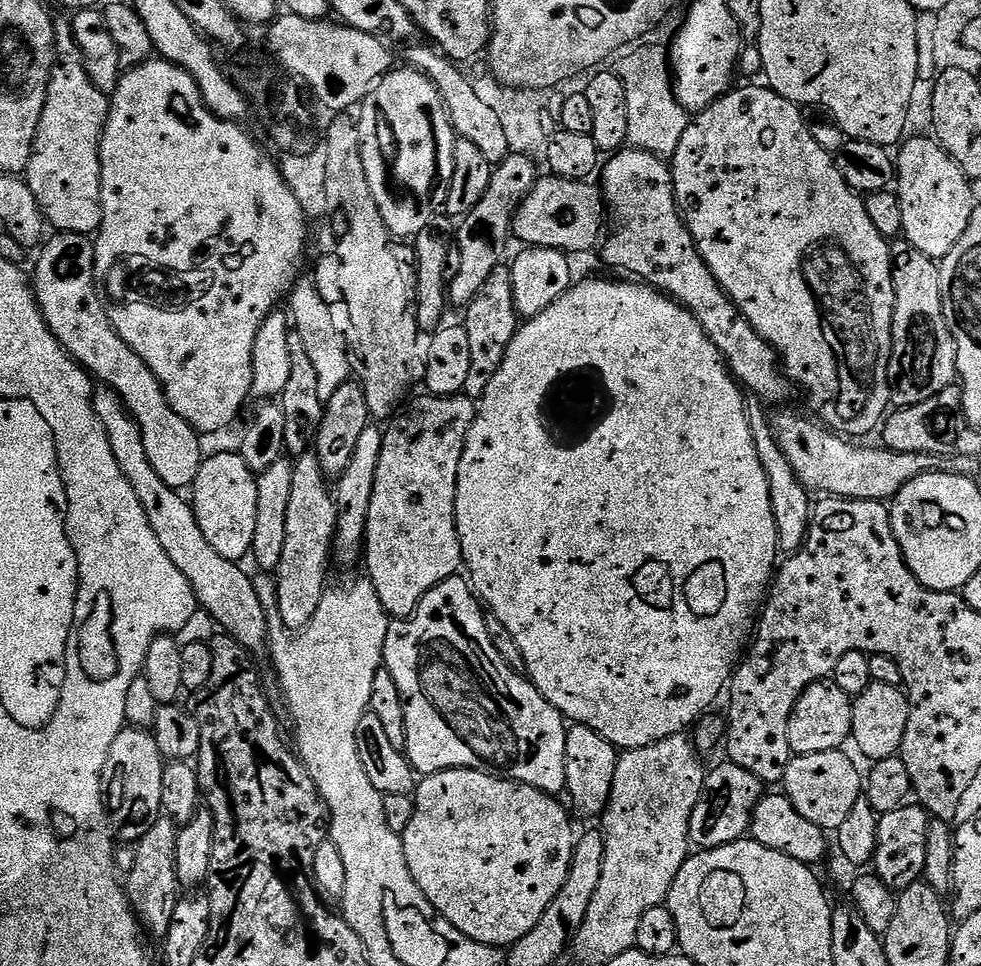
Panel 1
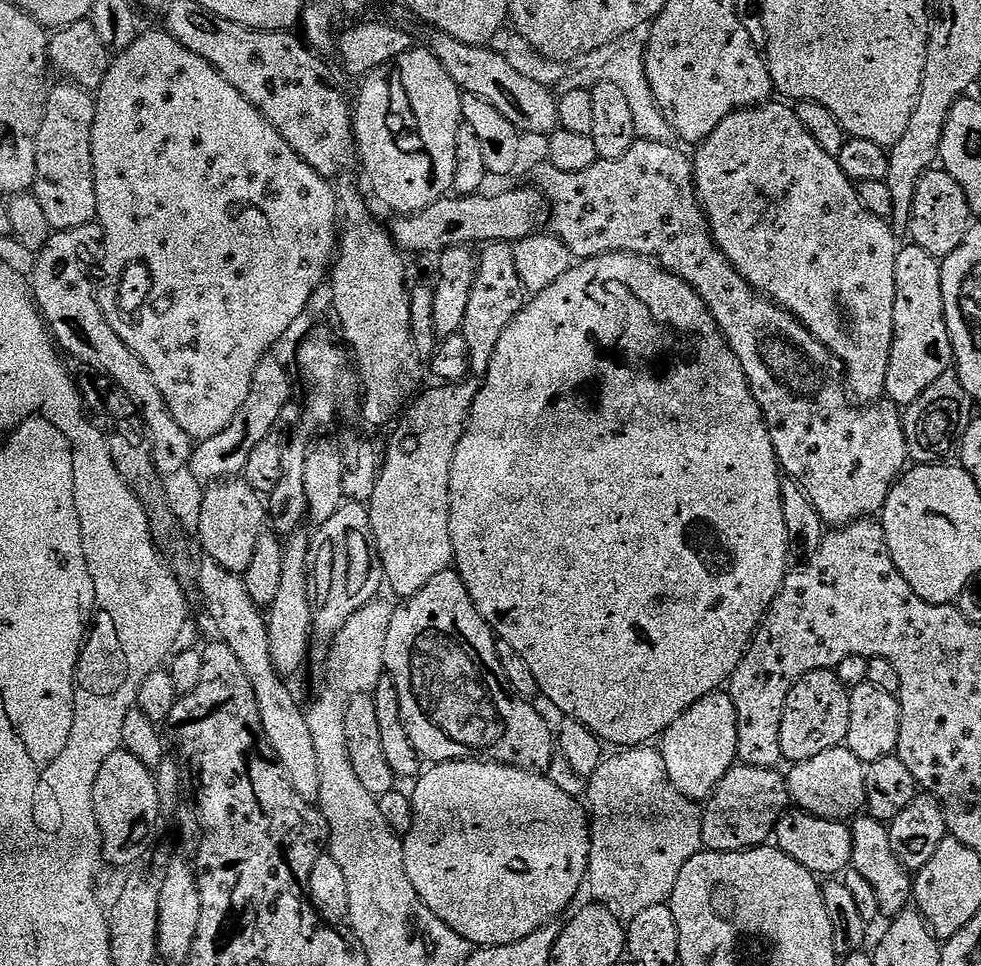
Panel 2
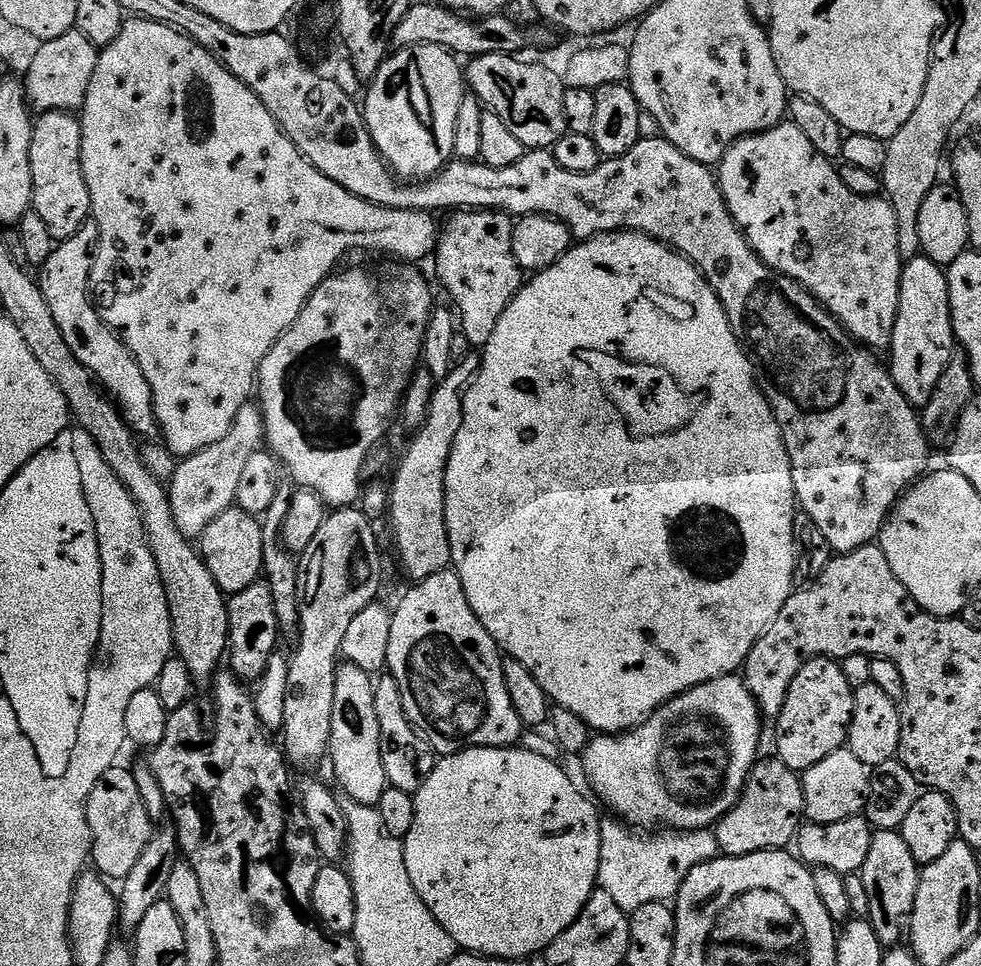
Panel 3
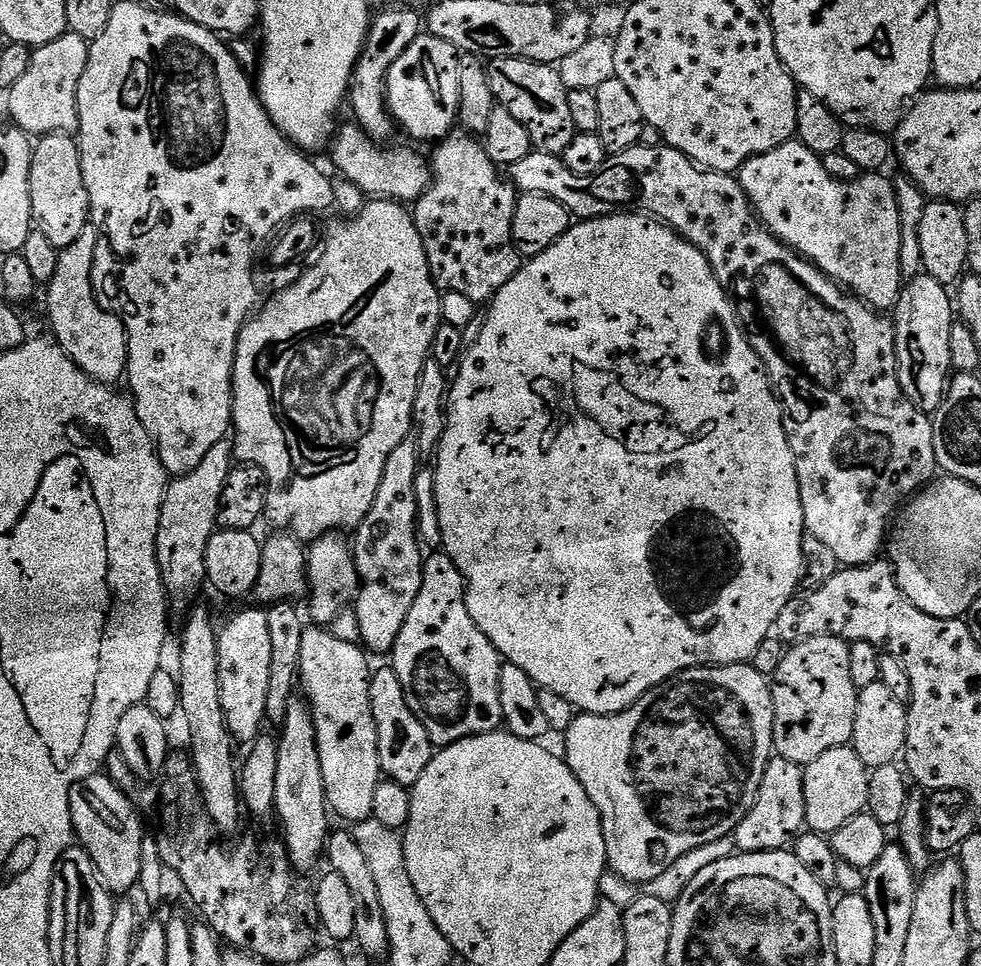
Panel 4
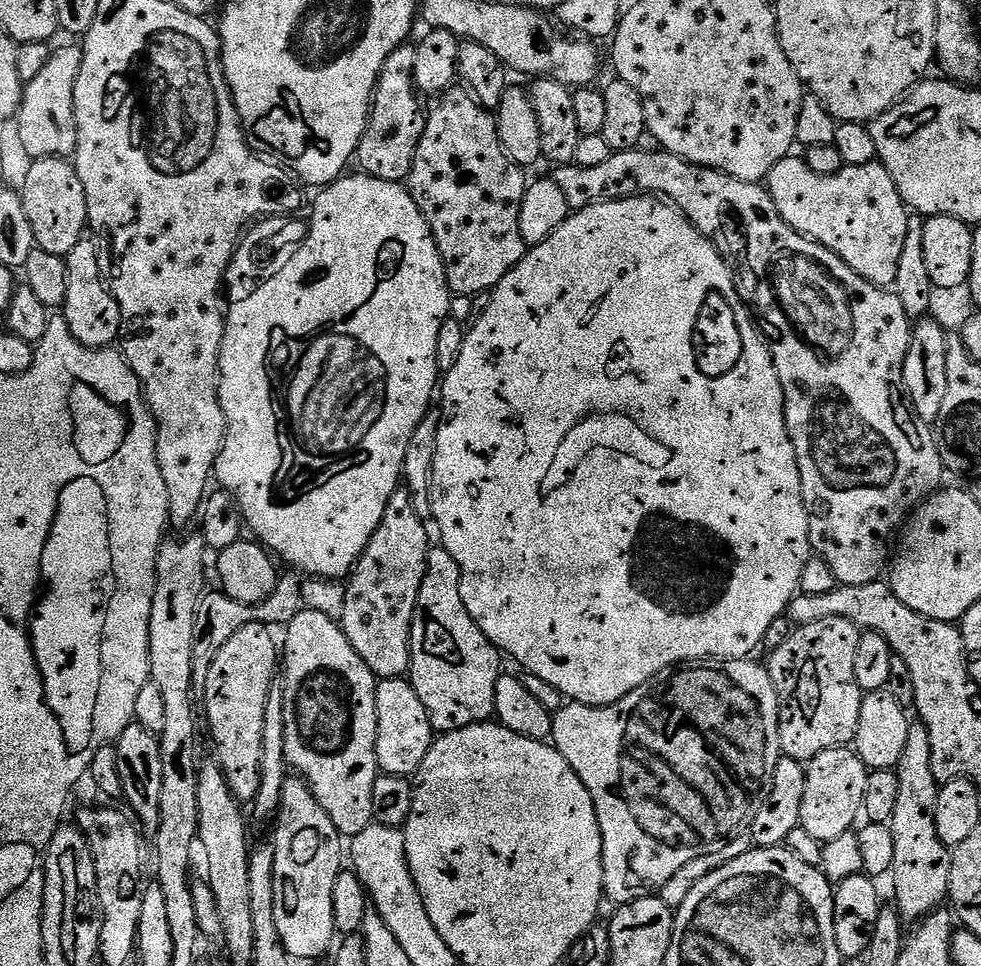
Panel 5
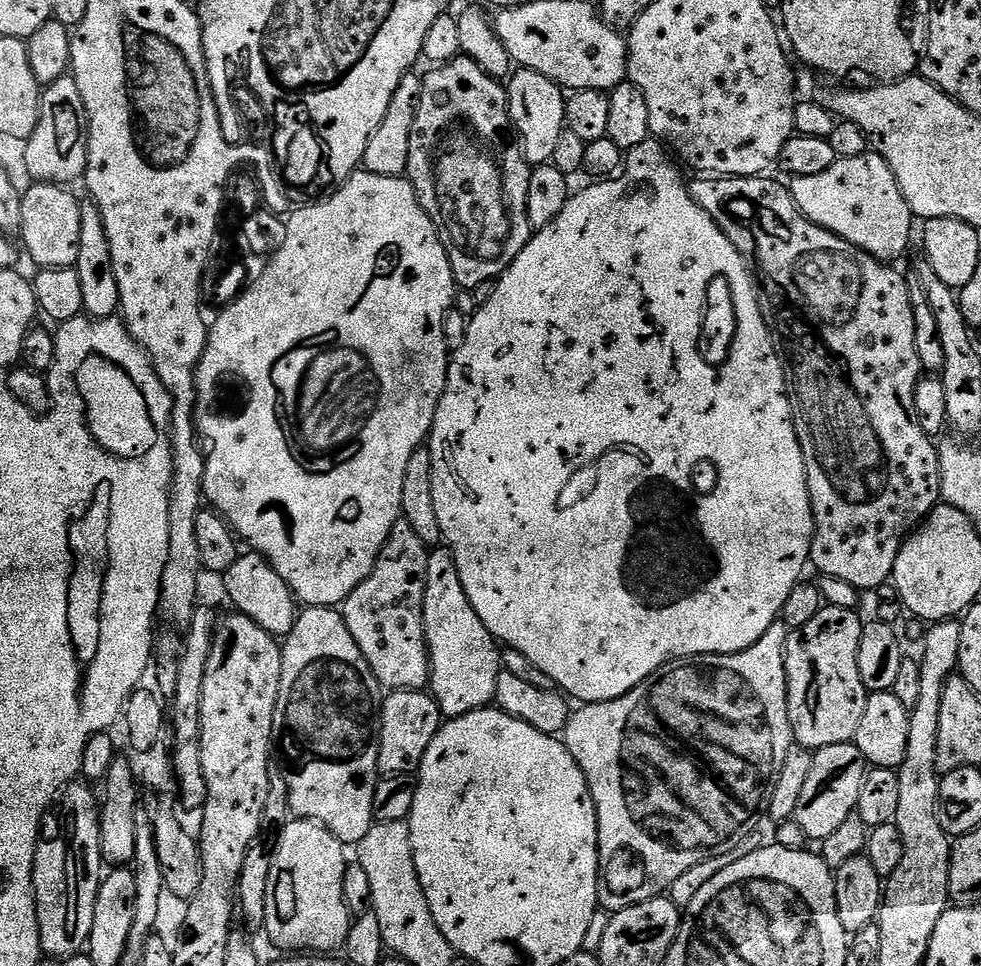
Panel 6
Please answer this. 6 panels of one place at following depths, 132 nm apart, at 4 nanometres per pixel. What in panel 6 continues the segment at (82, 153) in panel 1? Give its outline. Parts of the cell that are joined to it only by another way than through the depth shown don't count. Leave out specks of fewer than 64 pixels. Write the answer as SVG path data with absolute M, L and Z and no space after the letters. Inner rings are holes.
M33 182L24 190L22 222L19 239L24 239L24 248L30 259L41 268L75 268L78 262L78 246L82 234L81 201L65 185Z

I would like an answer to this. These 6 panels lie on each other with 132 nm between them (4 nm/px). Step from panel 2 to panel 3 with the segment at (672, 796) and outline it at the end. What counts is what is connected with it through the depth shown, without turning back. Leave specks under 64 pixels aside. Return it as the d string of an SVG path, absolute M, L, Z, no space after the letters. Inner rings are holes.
M604 818L600 822L598 888L610 894L621 910L630 914L647 904L671 901L680 892L690 870L720 855L716 833L712 830L633 830L619 819Z

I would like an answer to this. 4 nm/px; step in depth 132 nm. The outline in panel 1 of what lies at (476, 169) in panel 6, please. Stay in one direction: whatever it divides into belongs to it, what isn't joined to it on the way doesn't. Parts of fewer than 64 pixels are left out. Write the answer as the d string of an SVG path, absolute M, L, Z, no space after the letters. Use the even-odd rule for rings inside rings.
M501 266L486 278L486 286L478 290L478 294L468 305L468 312L462 320L462 327L470 338L470 375L466 377L463 395L479 398L486 394L486 386L490 386L494 374L498 374L498 366L502 366L502 358L506 358L508 344L516 337L518 313L514 302L514 286L512 273Z

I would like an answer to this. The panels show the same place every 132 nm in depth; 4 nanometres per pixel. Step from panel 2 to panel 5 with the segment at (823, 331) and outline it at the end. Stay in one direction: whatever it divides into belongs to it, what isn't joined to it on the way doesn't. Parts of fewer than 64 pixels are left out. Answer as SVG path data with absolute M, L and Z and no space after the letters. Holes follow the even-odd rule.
M793 154L770 170L766 187L778 214L798 234L838 254L866 282L887 289L895 285L910 212L883 164L846 166L838 174L823 176L814 174L804 159Z

